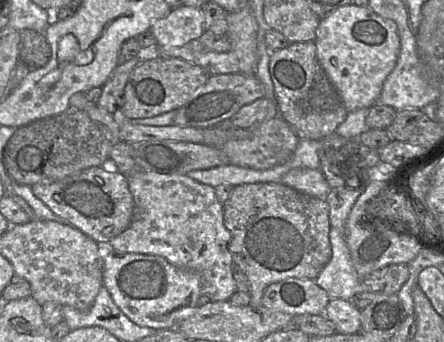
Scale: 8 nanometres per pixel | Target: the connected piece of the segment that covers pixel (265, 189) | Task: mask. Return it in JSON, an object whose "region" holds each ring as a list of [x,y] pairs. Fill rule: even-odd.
{"region":[[[257,182],[233,187],[223,204],[224,225],[230,232],[229,250],[233,263],[240,267],[250,282],[250,306],[260,308],[265,289],[286,278],[316,280],[330,261],[329,206],[319,199],[277,182]]]}

